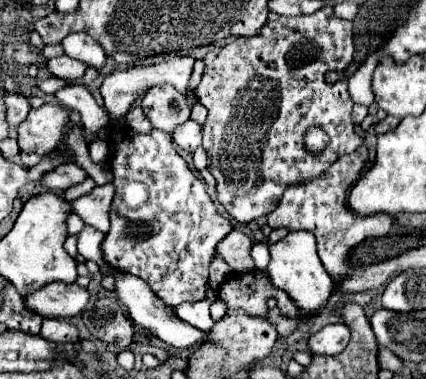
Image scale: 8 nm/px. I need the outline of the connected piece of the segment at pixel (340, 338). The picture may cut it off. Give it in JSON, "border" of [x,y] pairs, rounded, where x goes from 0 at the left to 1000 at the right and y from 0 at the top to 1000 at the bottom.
{"border":[[[805,852],[763,858],[721,900],[730,937],[791,937],[819,905],[819,868]]]}

